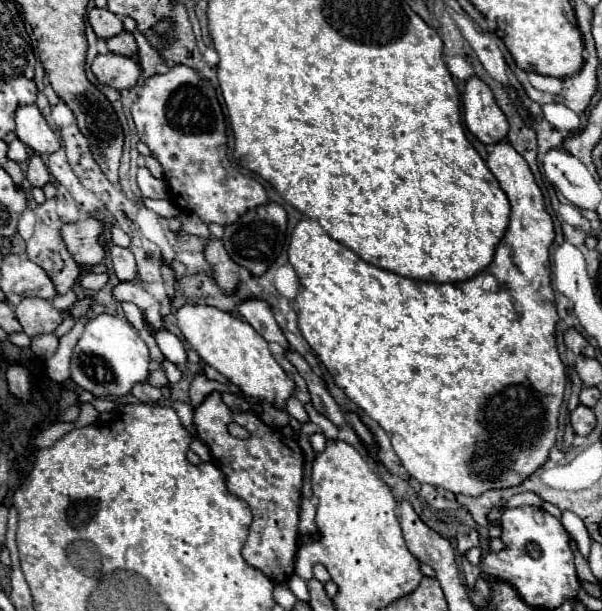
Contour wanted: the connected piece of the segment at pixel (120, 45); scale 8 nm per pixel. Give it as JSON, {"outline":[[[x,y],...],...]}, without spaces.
{"outline":[[[122,30],[120,34],[108,38],[106,44],[108,44],[108,50],[112,50],[116,54],[122,54],[122,56],[134,56],[136,54],[136,40],[126,30]]]}

